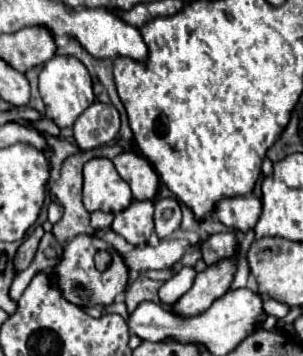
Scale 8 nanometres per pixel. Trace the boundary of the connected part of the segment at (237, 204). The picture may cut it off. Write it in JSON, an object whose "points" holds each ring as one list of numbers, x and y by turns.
{"points":[[254,194,224,198,214,208,216,218,224,226,232,230,242,230,242,232,256,226,260,212,262,212,262,202]]}

